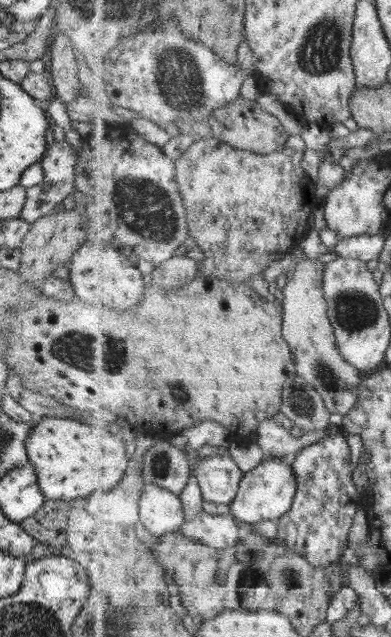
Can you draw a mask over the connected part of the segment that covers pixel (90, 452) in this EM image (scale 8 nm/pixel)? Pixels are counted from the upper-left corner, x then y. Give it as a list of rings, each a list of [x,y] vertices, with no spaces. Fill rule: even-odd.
[[[40,417],[34,420],[33,427],[26,435],[25,453],[33,466],[37,485],[44,498],[65,501],[85,498],[90,493],[107,493],[121,482],[128,470],[134,453],[125,442],[125,434],[115,421],[107,418]]]

